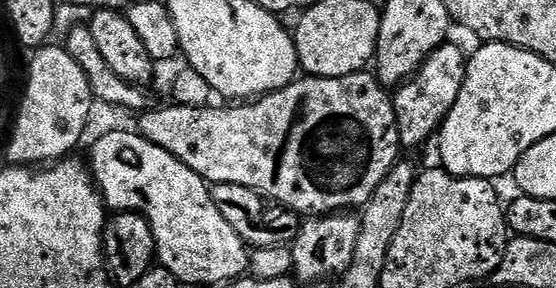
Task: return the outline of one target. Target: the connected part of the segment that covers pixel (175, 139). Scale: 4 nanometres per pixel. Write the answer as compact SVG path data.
M361 72L350 76L338 76L337 78L314 78L311 76L297 77L295 82L286 88L275 90L273 94L265 94L247 104L220 104L215 110L215 105L202 106L178 106L167 104L161 110L149 108L139 115L140 126L138 132L150 144L158 144L158 148L166 148L170 156L182 160L186 168L198 172L204 181L209 184L221 186L222 184L238 184L242 188L256 190L263 194L265 198L270 198L274 202L279 202L282 206L289 206L301 216L323 216L325 214L339 214L341 212L352 212L357 208L363 208L374 196L374 188L386 180L386 176L392 170L393 164L401 157L402 147L398 136L398 120L394 116L394 104L392 94L385 88L380 79L372 72Z

